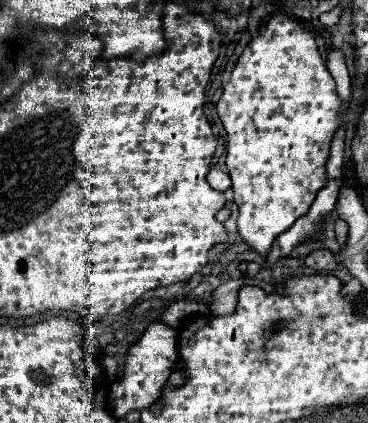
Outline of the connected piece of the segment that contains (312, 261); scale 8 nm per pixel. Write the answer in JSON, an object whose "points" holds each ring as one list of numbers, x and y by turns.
{"points":[[319,248,319,250,313,250,311,254,307,254,305,264,317,272,333,272,337,266,333,252,327,248]]}

